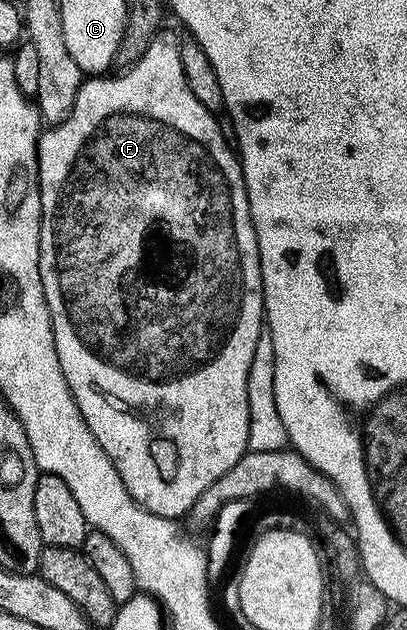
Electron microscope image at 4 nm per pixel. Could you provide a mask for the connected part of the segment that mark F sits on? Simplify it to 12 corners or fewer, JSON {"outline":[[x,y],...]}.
{"outline":[[178,37],[45,128],[66,383],[143,509],[248,449],[244,173]]}

